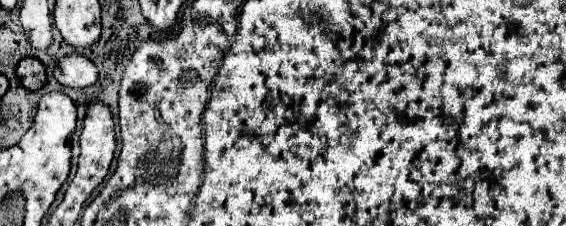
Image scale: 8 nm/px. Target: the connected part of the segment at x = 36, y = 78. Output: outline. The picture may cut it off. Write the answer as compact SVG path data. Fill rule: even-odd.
M24 57L16 67L16 75L18 75L20 83L24 87L28 87L28 91L38 91L46 83L46 69L34 57Z

